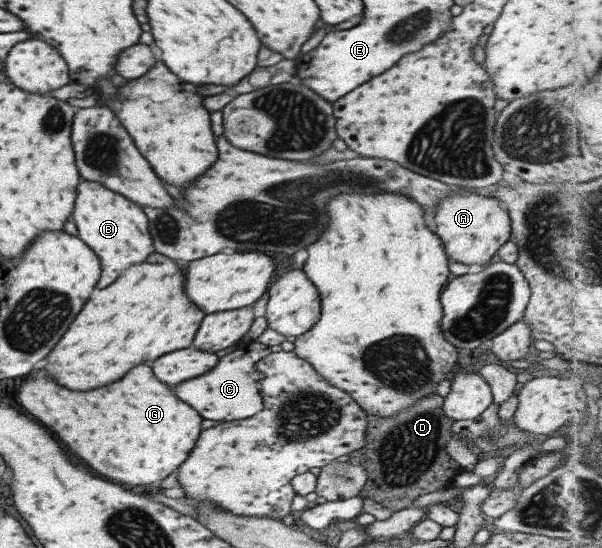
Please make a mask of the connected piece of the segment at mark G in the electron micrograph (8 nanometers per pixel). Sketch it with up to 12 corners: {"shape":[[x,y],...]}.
{"shape":[[144,364],[18,400],[90,470],[158,486],[202,418]]}

